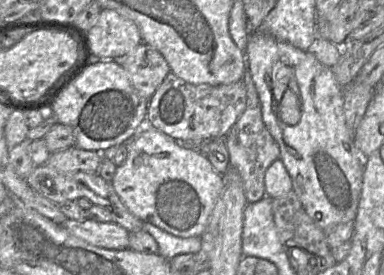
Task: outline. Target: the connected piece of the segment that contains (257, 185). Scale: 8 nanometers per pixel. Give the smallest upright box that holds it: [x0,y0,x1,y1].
[223,70,279,203]

